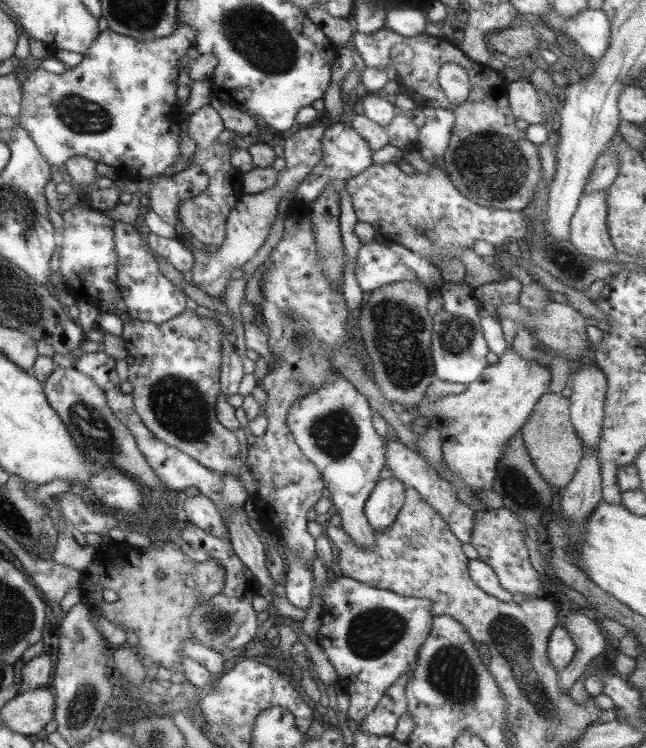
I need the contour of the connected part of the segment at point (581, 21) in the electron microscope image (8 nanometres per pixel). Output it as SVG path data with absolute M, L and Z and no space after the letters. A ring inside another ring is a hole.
M552 6L546 14L546 24L572 37L591 62L600 60L610 44L610 20L602 9L582 9L564 18Z

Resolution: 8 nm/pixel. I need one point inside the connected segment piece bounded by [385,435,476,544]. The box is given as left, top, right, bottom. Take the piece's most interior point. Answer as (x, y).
(408, 467)

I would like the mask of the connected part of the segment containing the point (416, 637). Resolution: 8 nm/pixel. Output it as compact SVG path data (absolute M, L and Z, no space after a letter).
M336 576L336 579L332 582L329 582L324 589L324 597L323 597L323 607L321 608L321 620L322 624L319 627L319 631L317 632L320 636L318 643L323 648L326 656L328 657L328 662L334 666L338 680L337 684L340 685L340 688L350 696L350 705L347 712L344 716L352 718L356 722L356 724L360 724L360 722L364 721L364 718L370 714L376 708L376 704L378 704L379 700L384 696L384 693L394 684L396 680L399 680L406 671L410 669L410 667L414 666L417 662L417 656L422 644L424 641L428 639L428 635L430 635L430 631L432 628L433 616L431 613L432 610L432 602L428 599L418 599L414 597L400 596L398 593L390 592L390 590L379 589L376 587L372 587L367 584L362 584L357 580L352 578L348 578L345 576Z

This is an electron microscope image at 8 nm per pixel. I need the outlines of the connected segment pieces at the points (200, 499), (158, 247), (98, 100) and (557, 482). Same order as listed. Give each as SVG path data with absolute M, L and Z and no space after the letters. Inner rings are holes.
M199 494L188 497L183 508L189 523L202 528L203 532L208 533L209 536L224 539L229 534L229 529L224 525L220 511L216 508L216 503L207 496Z
M150 233L146 238L149 248L159 256L163 256L181 273L189 276L192 265L194 265L194 254L190 252L188 241L181 237L162 238L161 236Z
M182 24L170 36L156 40L134 40L110 28L103 30L78 66L64 74L38 68L21 83L22 110L19 117L22 129L28 131L52 166L59 167L70 156L86 156L94 162L114 166L120 175L150 178L163 174L180 156L183 113L176 98L180 74L178 62L189 48L194 47L195 37L194 27Z
M546 392L538 400L528 421L520 431L536 471L556 490L562 490L575 476L586 453L570 417L570 400L560 393Z

